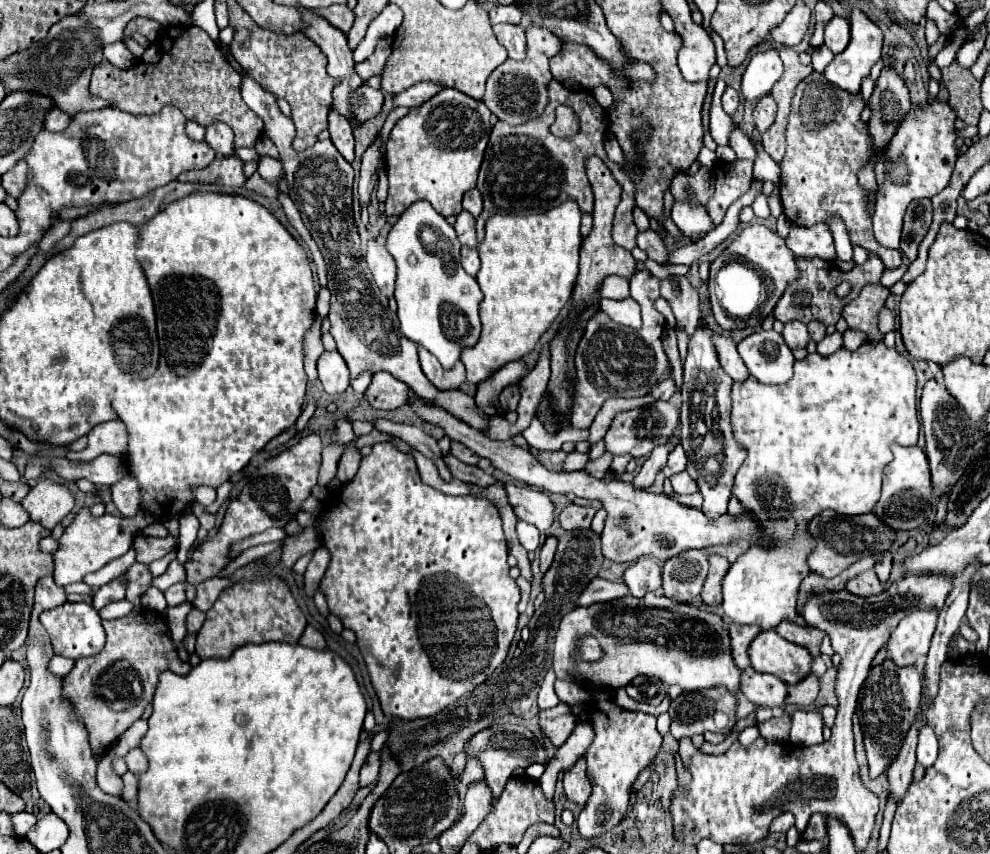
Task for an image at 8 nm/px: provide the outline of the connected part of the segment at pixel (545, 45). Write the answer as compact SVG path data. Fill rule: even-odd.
M528 26L526 38L528 38L526 58L522 62L506 60L504 64L500 64L486 80L486 92L484 92L484 104L490 108L490 112L496 114L498 120L508 122L512 126L538 118L548 106L548 84L552 80L548 62L552 56L560 52L563 44L561 38L550 34L546 28L536 28L536 26Z

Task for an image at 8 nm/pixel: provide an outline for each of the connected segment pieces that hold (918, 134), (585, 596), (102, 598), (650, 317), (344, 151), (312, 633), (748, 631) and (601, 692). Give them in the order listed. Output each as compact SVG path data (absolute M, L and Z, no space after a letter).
M928 100L924 108L912 108L888 146L876 158L876 212L874 236L884 247L898 249L904 212L914 198L932 198L950 182L958 148L956 148L956 112L948 102Z
M594 578L578 596L576 606L592 606L596 602L616 600L618 596L626 596L626 592L628 588L624 588L624 582L608 582L604 578Z
M116 578L112 580L110 584L102 586L96 594L94 594L94 608L100 610L102 606L110 604L110 602L118 602L118 600L124 600L124 592L126 592L126 580Z
M644 268L630 282L632 282L632 298L642 308L642 328L634 330L634 328L628 328L628 326L620 326L620 324L612 322L608 318L608 314L598 310L588 320L588 328L584 330L584 334L580 338L580 344L578 344L578 350L576 350L576 356L574 356L574 364L576 364L576 412L574 412L572 422L576 422L576 416L578 416L578 426L576 428L590 428L598 410L602 408L602 404L608 398L640 398L640 396L644 396L648 392L648 388L652 384L656 384L658 378L666 370L668 358L666 358L664 348L662 348L662 332L664 332L666 322L664 322L664 316L654 310L654 300L660 296L658 278L652 276L650 270Z
M336 110L328 114L328 132L332 144L338 148L338 152L348 160L354 162L354 138L352 138L352 124L340 116Z
M306 626L306 630L304 630L304 634L300 636L298 644L300 644L300 646L306 646L306 648L316 648L316 650L326 648L324 636L322 636L318 630L314 630L312 626Z
M732 624L730 626L730 638L732 638L732 658L736 662L736 668L744 670L750 666L748 658L748 644L754 640L754 636L760 632L758 626L740 626Z
M584 680L582 686L590 694L586 702L586 712L590 716L590 726L594 730L594 740L590 748L586 750L592 794L582 814L578 816L576 824L584 838L594 838L594 836L610 832L614 826L622 822L628 802L630 802L632 784L636 782L638 774L644 768L648 768L654 756L658 754L662 746L662 736L656 730L656 716L636 712L636 710L626 710L618 706L614 702L612 690L608 690L604 684Z

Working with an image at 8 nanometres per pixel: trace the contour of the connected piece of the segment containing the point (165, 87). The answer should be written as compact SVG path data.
M182 28L168 32L162 38L160 64L136 64L130 72L120 72L112 64L102 62L92 72L90 92L112 100L116 108L130 114L156 114L164 104L176 106L188 120L202 126L224 122L234 132L234 148L254 148L262 136L262 120L244 104L240 96L240 74L220 54L218 44L210 36L194 36L192 30Z

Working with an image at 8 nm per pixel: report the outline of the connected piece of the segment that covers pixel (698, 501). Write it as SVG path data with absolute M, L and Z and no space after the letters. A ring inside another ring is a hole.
M674 494L670 498L684 504L686 507L692 507L698 510L702 509L703 497L700 494L692 494L692 496L678 496Z

